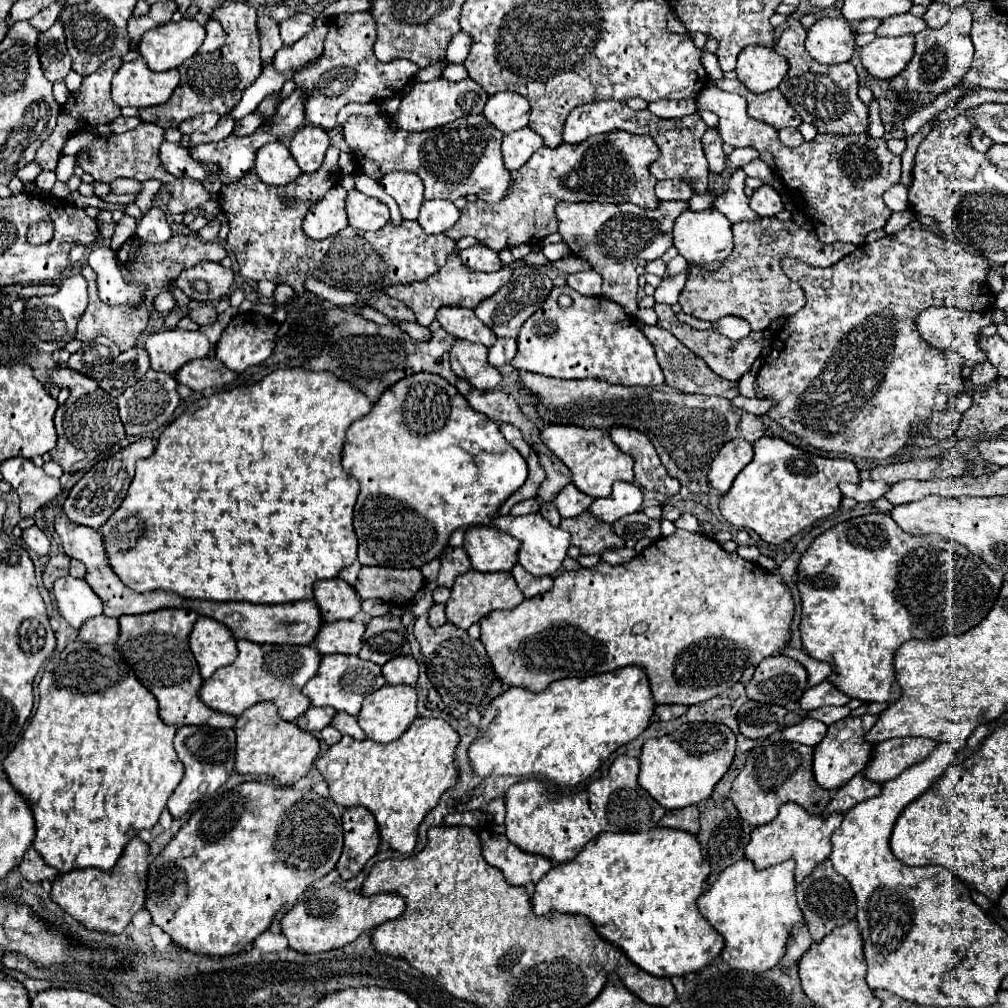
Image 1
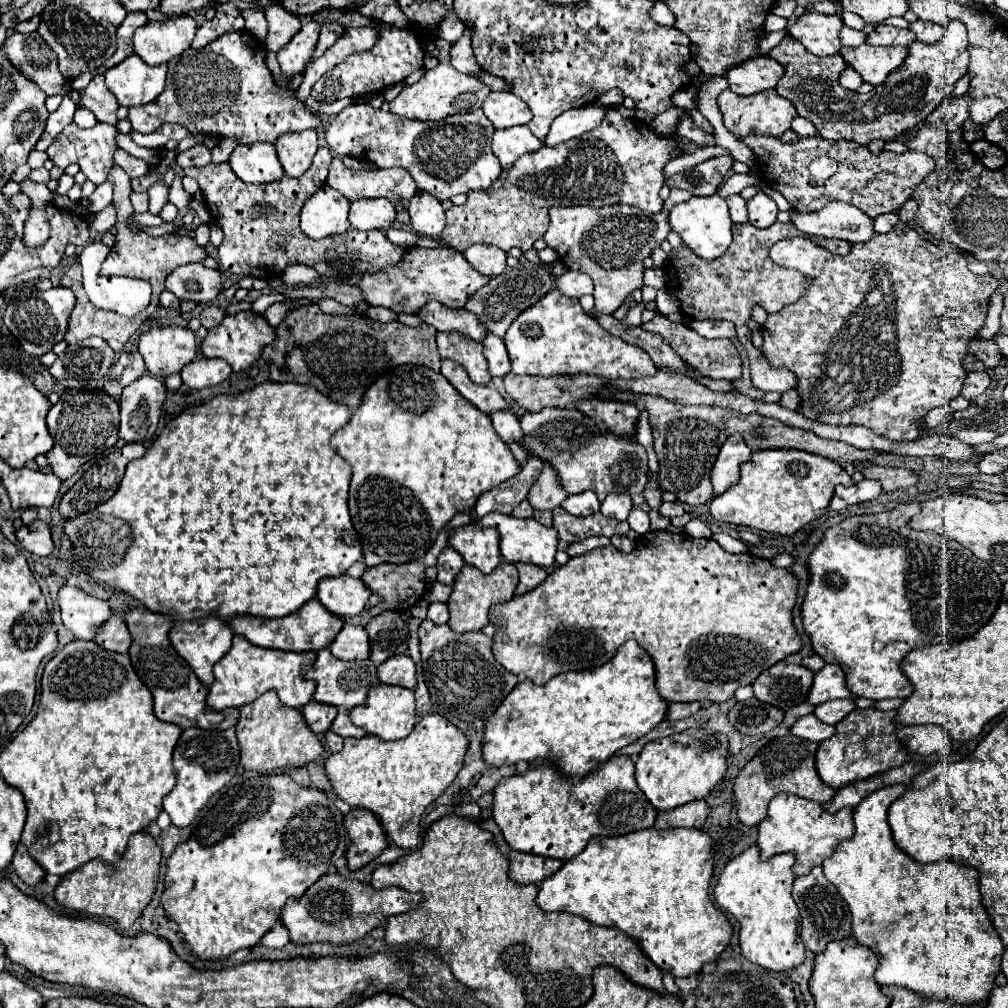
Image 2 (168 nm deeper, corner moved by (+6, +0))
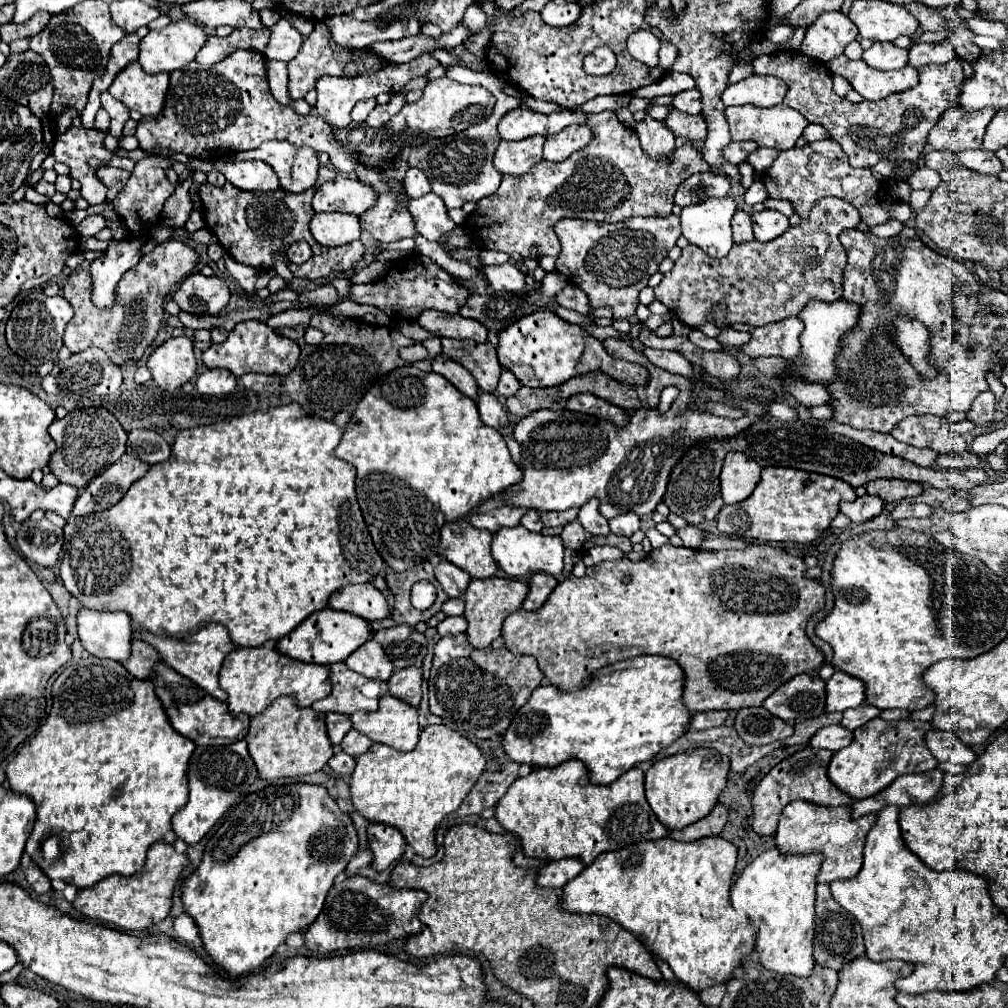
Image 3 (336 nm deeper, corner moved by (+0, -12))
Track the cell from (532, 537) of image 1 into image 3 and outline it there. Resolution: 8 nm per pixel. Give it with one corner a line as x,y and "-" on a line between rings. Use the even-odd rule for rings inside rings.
516,525
516,527
502,527
500,531
494,533
492,555
496,563
514,579
526,579
534,573
548,573
548,575
558,577
562,573
564,545
562,545
562,539
556,535
532,533
524,529
522,525

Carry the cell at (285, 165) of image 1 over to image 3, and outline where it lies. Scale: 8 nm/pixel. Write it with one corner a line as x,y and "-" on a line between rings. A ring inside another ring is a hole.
192,159
194,169
202,169
210,173
212,169
224,173
224,177
244,191
276,191
280,187
280,181
276,173
266,165
264,161
236,161
236,163
224,163
224,161
200,161

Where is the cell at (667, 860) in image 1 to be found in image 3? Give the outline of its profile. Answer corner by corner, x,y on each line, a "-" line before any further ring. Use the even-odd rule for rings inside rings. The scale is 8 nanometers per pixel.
668,837
658,841
644,841
628,848
608,851
596,857
580,875
562,889
562,911
594,913
616,921
630,931
654,955
666,961
678,981
700,993
706,987
726,983
742,957
754,951
754,925
734,913
730,907
730,885
736,867
736,847
722,837
704,837
692,843
672,841

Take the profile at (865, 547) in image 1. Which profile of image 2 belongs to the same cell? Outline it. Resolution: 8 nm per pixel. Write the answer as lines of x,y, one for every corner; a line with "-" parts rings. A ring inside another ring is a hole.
898,505
892,511
886,513
876,513
876,515
854,515
844,519
842,523
830,527
822,541
818,543
818,547
812,551
810,559
808,559
808,569
810,569
810,587
802,605
802,621
804,621
804,629
812,639
812,647
814,653
820,655
826,663
838,663
844,673
846,673
846,685
848,689
858,695
858,697
866,697
866,699
890,699
890,697
910,697
912,695
912,683
906,679
906,675
900,669
900,661
908,655
908,651
918,649
918,647
926,647
926,645
938,645
938,643
956,643
956,641
964,641
968,637
972,637
974,633
978,633
994,615
1000,599
1002,599
1002,581
1000,577
990,569
988,563
980,561
972,551
968,551
966,547
962,547
960,543
936,535
936,533
924,533
924,531
914,531
908,521
910,521
912,513
908,505

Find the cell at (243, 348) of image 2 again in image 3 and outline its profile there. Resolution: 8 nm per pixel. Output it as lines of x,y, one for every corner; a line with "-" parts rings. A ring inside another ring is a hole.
242,321
238,323
228,339
224,343
212,343
204,353
202,353
202,361
208,369
216,369
216,367
224,367
230,373
234,373
236,377
242,377
246,373
278,373
278,375
286,375
294,369
296,361
300,357
300,347
288,339
278,335
274,329
270,329
266,323
262,321

